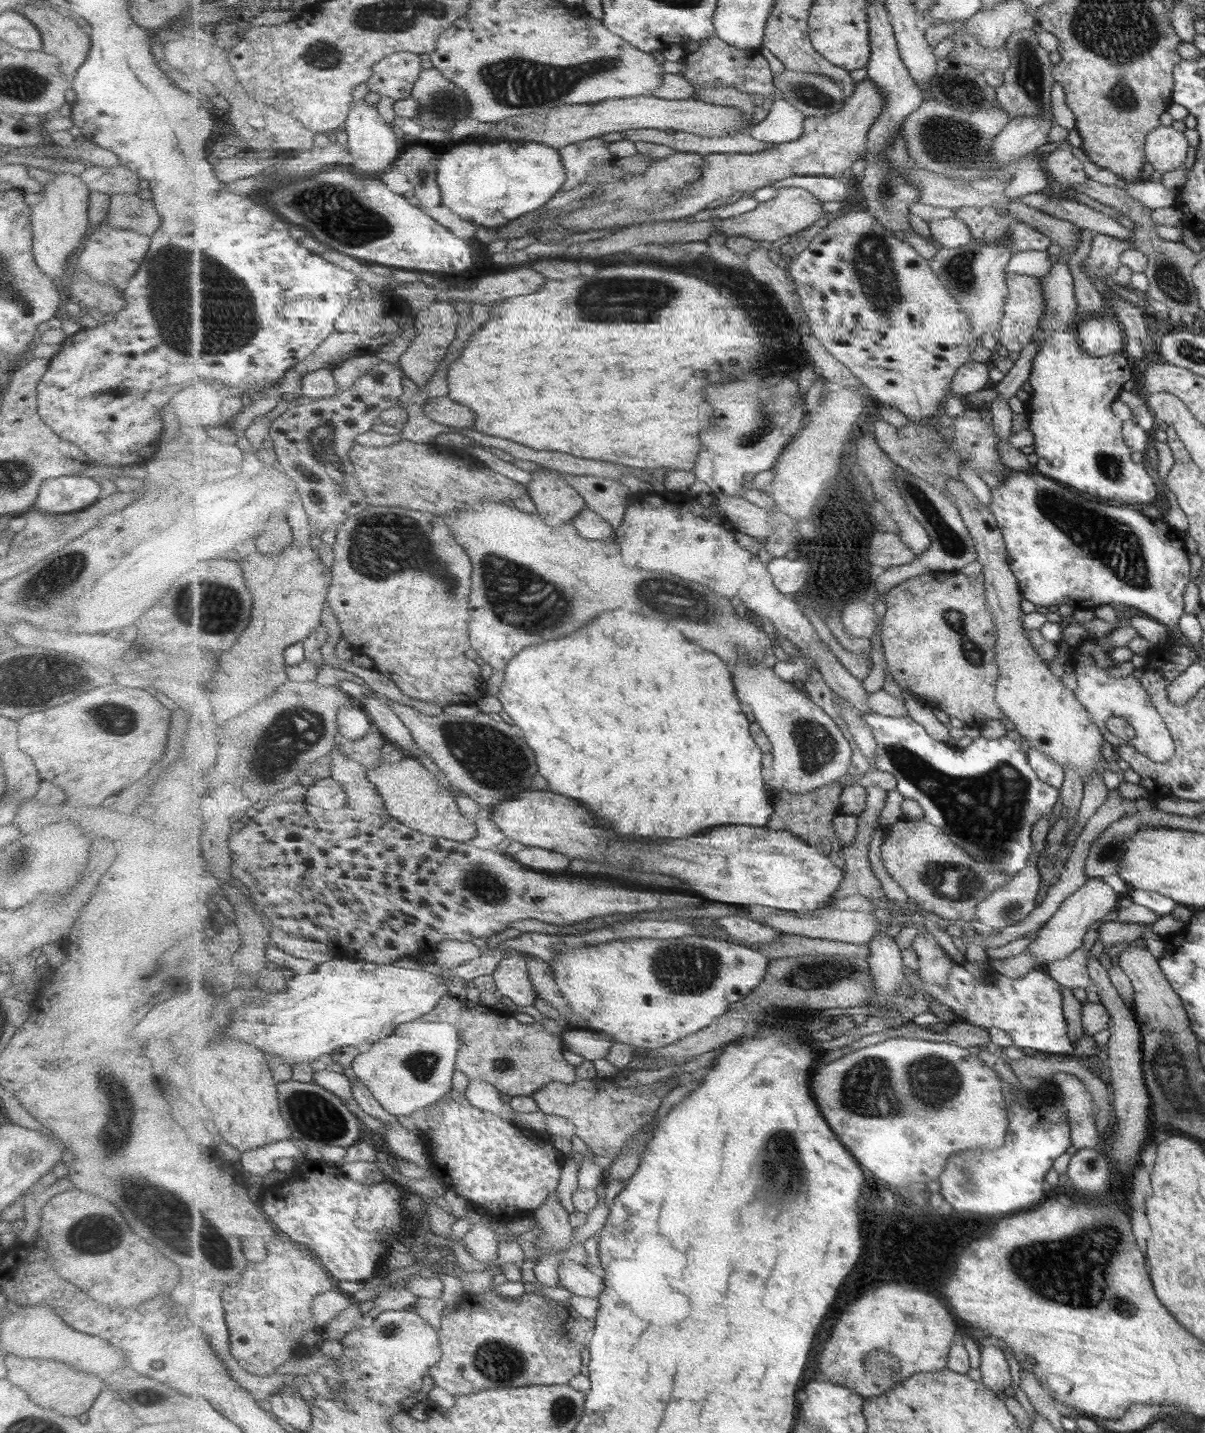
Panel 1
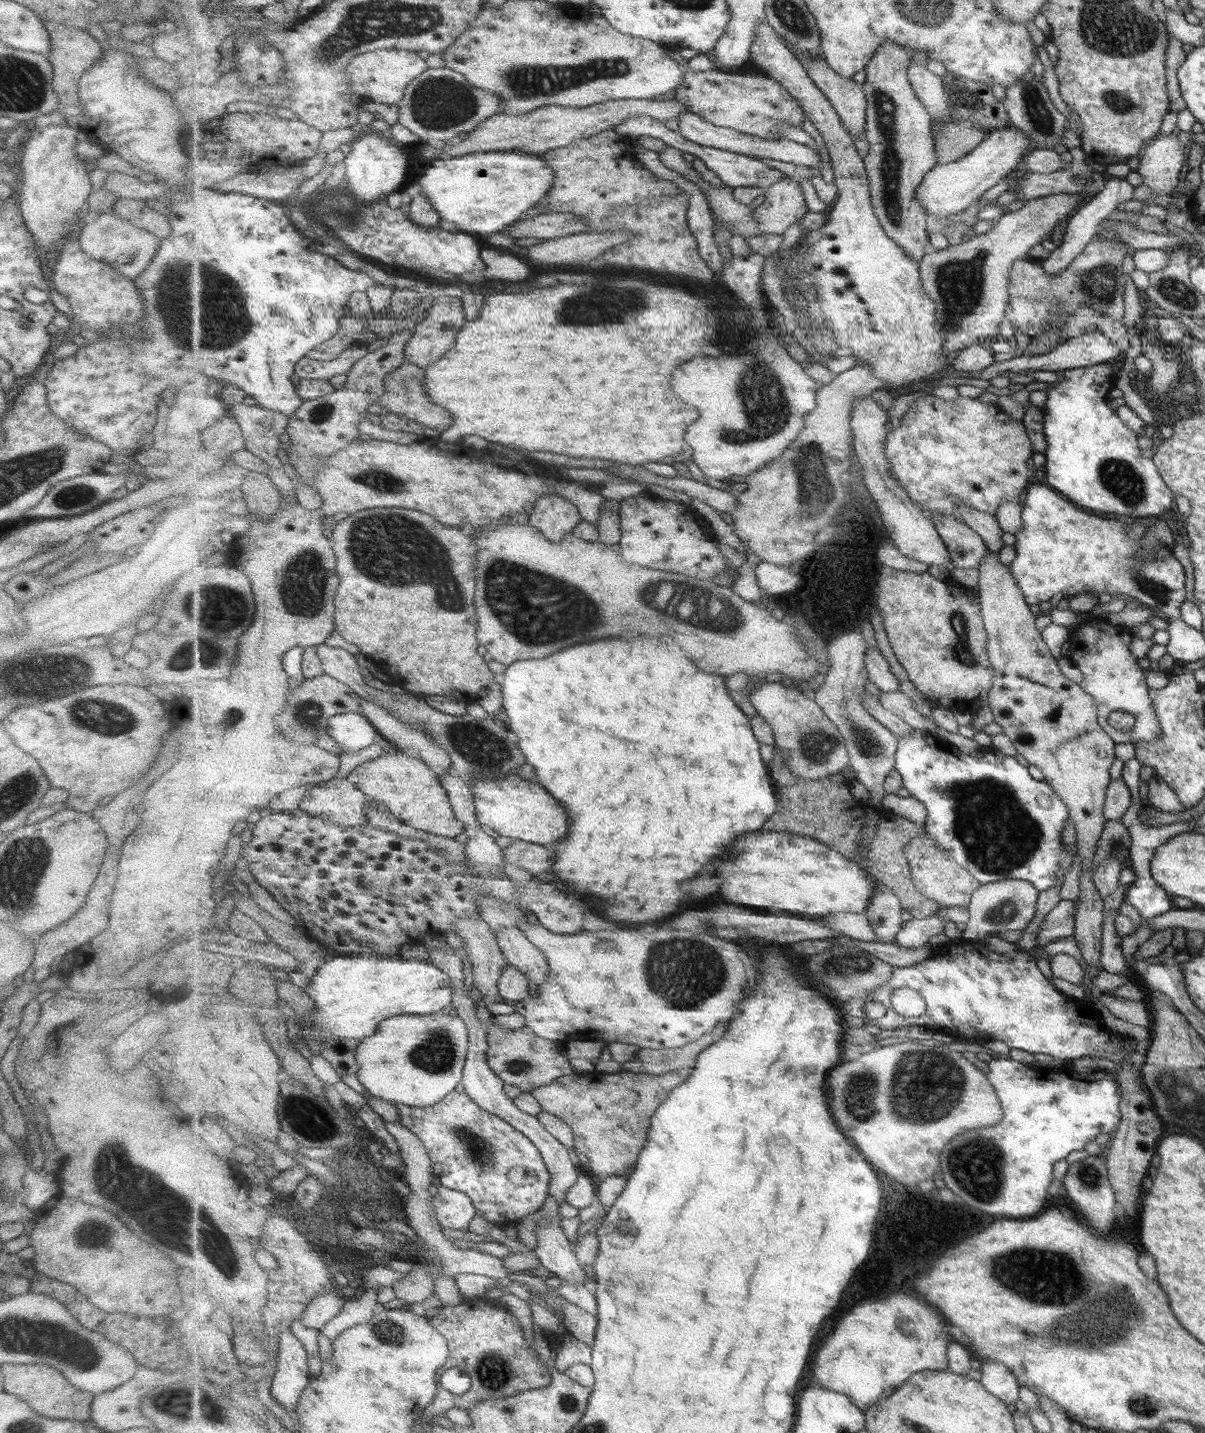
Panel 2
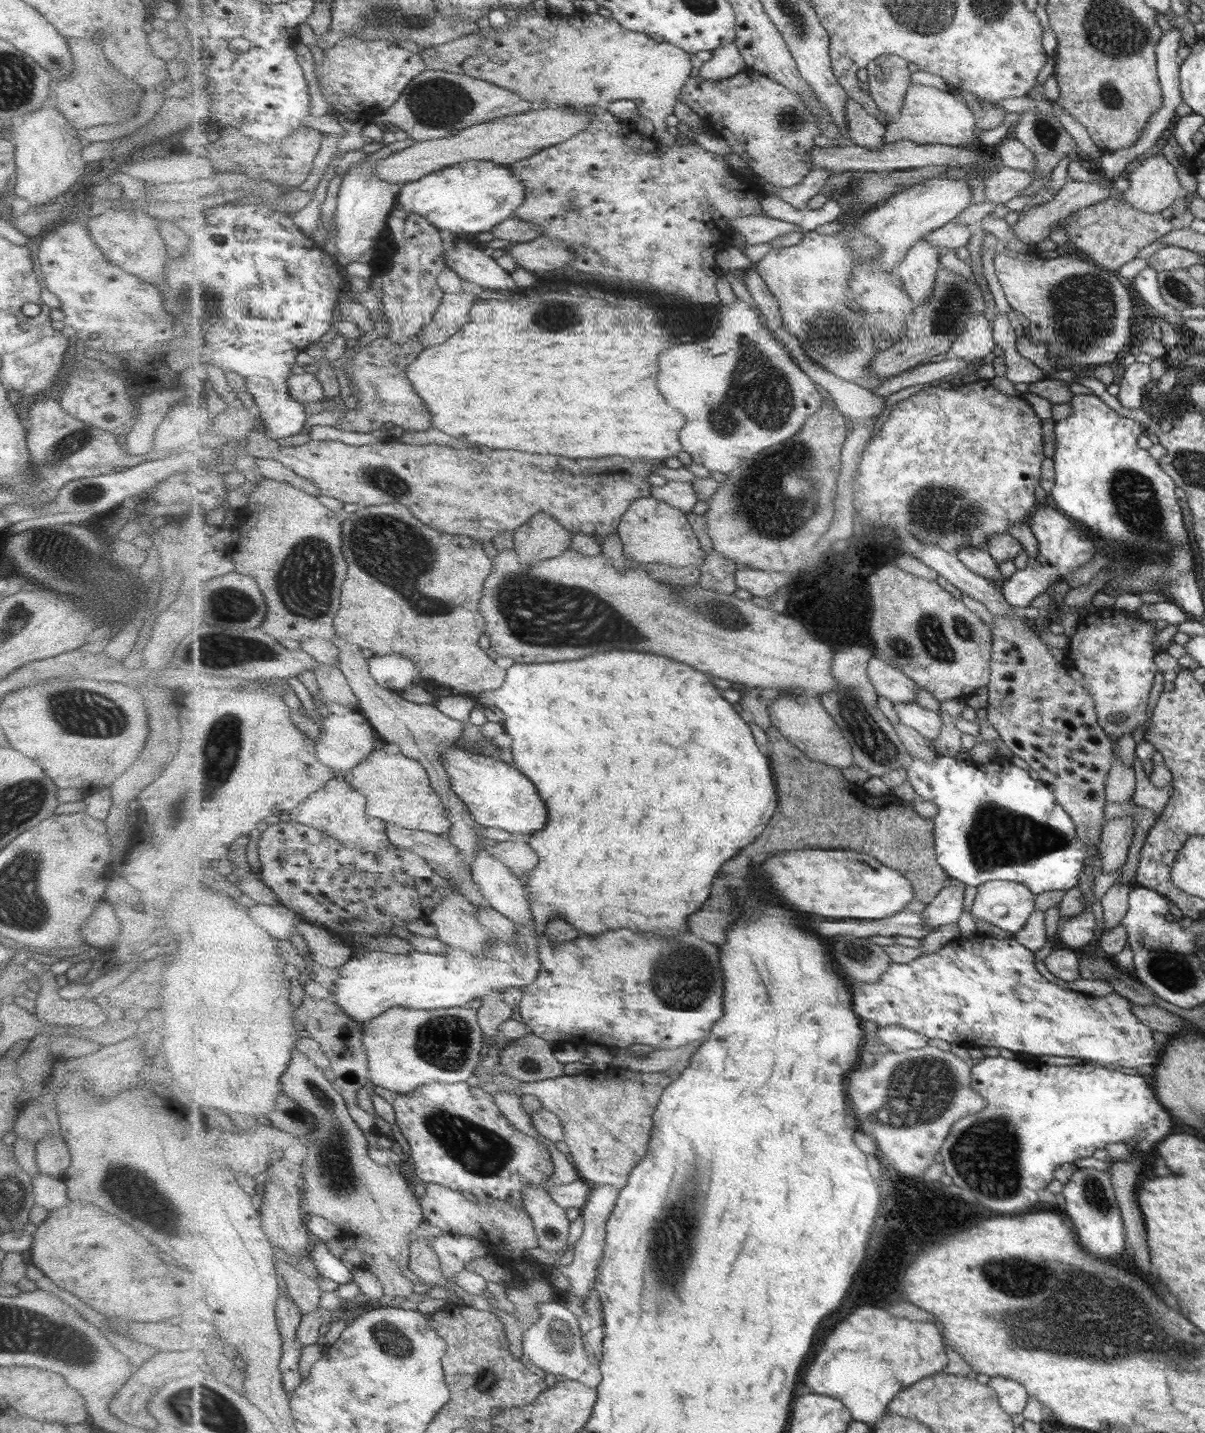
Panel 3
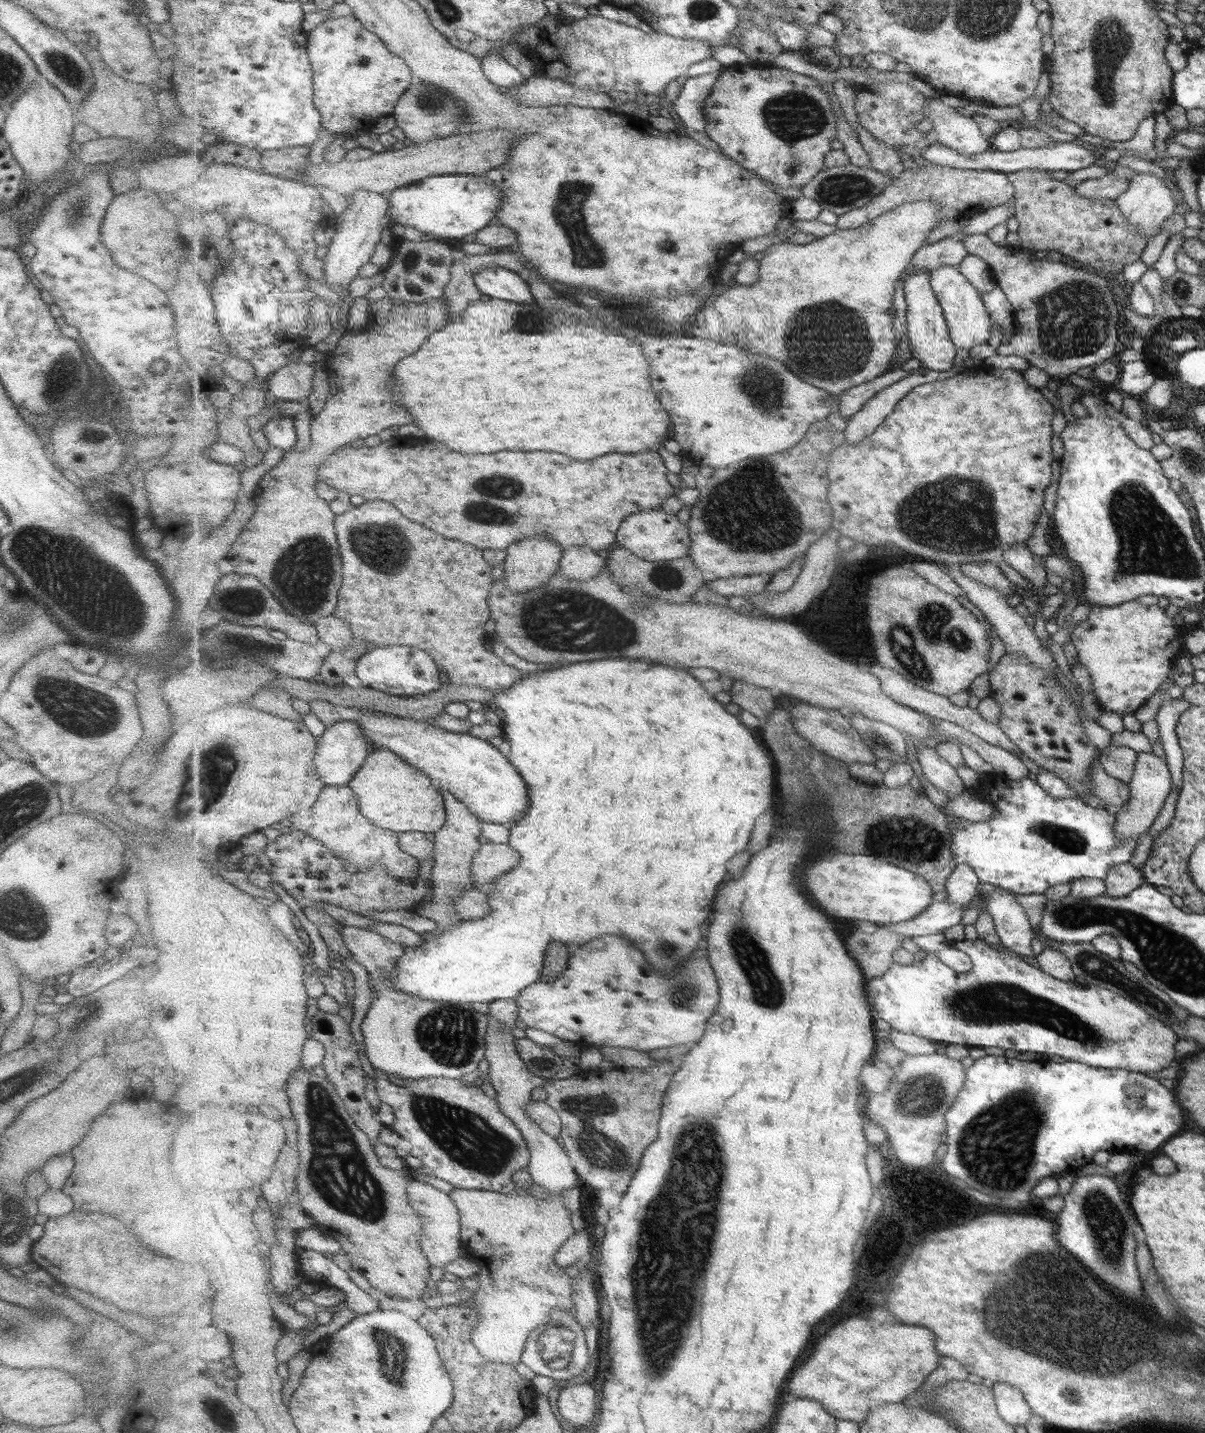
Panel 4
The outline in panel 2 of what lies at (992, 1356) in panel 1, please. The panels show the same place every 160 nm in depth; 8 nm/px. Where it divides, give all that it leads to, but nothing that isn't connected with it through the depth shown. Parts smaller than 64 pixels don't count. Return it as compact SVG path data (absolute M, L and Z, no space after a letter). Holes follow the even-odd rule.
M982 1362L982 1377L980 1382L995 1398L1002 1399L1004 1403L1011 1404L1017 1400L1017 1380L1011 1372L997 1362Z

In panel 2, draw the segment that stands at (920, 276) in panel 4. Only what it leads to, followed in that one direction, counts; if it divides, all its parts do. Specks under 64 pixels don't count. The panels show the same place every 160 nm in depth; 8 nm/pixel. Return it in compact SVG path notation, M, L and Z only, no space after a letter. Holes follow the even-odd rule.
M885 41L866 66L864 89L868 100L865 135L869 142L864 163L870 178L875 214L883 228L919 264L931 250L928 210L919 200L918 190L925 177L938 165L933 141L933 118L928 106L918 97L910 79L912 63L907 48Z

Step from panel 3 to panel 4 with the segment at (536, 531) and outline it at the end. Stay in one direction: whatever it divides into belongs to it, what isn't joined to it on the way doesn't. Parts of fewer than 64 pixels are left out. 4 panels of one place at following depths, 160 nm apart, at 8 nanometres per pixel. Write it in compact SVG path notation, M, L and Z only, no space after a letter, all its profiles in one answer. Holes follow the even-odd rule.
M544 534L531 535L508 548L504 578L514 593L545 585L562 567L564 548Z

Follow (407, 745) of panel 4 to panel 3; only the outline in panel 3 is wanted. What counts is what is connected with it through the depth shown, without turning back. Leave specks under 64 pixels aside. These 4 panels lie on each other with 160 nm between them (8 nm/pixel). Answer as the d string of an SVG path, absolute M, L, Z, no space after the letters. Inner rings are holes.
M464 721L460 740L444 754L444 763L451 775L452 789L469 807L475 823L484 828L501 829L511 836L520 834L528 835L529 838L547 829L550 808L543 800L538 786L513 765L495 740L483 734L479 725Z

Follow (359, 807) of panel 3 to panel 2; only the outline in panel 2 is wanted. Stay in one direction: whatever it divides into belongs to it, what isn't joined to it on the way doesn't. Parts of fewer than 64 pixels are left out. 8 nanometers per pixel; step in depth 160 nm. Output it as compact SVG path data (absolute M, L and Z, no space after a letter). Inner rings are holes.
M333 779L313 786L303 795L299 808L327 822L341 823L345 828L365 826L367 819L367 796L355 783Z

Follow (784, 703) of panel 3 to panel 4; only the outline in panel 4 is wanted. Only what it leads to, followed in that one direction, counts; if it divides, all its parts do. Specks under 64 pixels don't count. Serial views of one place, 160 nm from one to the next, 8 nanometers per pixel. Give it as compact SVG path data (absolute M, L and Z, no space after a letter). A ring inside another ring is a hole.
M807 701L791 703L787 711L798 733L805 740L813 744L817 750L837 760L841 760L848 765L855 762L861 762L863 764L873 764L873 762L877 762L878 758L865 742L862 741L861 735L854 730L845 712L812 705Z

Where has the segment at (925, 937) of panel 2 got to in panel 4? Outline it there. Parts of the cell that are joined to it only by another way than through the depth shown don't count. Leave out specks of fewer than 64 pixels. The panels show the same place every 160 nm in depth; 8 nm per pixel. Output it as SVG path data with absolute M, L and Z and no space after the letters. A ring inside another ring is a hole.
M968 864L957 865L954 873L947 880L946 891L948 893L948 901L960 906L972 905L977 901L979 891L978 874Z

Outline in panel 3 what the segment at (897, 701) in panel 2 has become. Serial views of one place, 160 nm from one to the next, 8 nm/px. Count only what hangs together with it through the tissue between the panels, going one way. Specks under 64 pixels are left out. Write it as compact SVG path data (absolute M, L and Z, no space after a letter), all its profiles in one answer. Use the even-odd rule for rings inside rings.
M915 701L899 703L893 707L903 724L912 726L927 739L933 741L942 733L942 718L937 711L924 708Z

